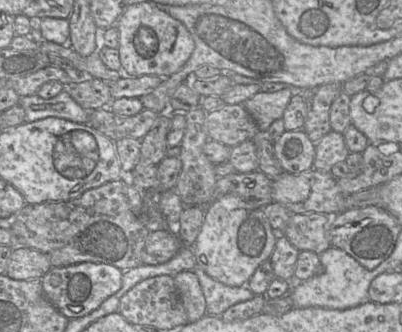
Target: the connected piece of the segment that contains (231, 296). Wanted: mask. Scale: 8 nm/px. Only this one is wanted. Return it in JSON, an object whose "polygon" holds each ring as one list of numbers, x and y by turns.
{"polygon":[[202,269,195,272,206,301,206,312,209,315,221,316,236,303,250,300,255,294,248,286,227,286,206,274]]}

